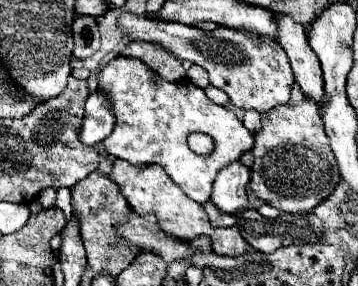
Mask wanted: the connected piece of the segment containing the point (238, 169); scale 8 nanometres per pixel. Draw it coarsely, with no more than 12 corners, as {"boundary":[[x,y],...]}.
{"boundary":[[240,161],[224,167],[210,201],[220,213],[248,207],[250,169]]}

